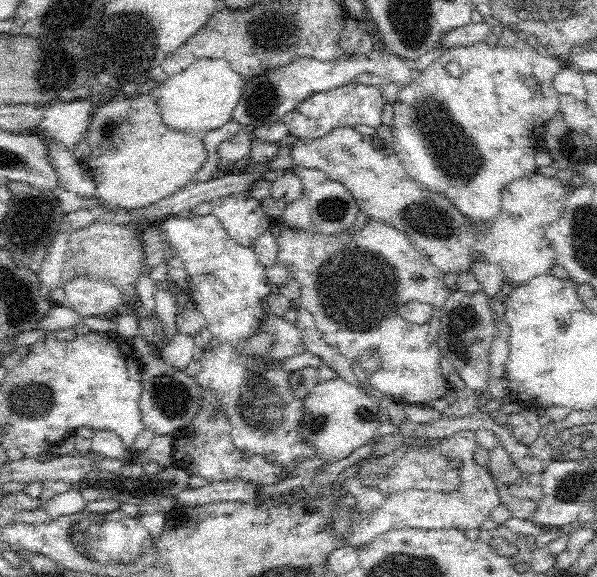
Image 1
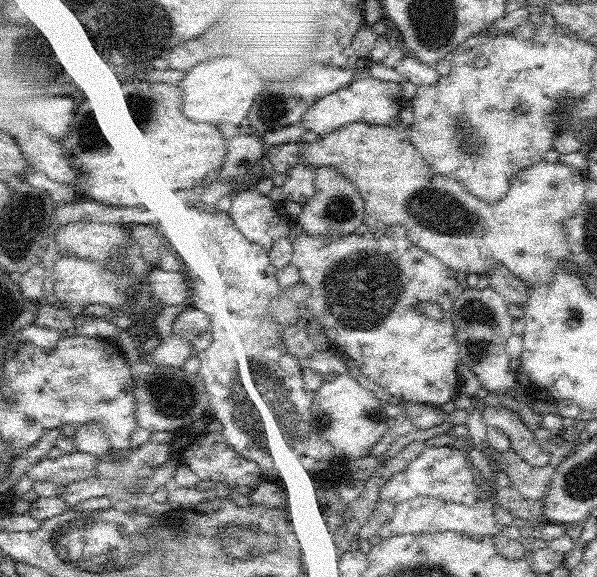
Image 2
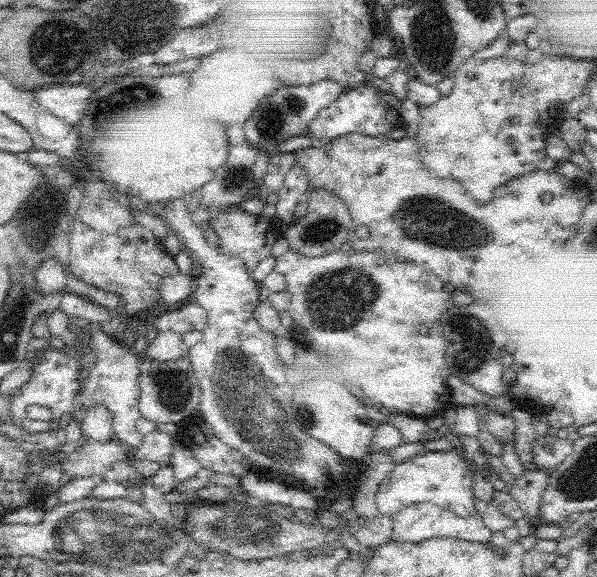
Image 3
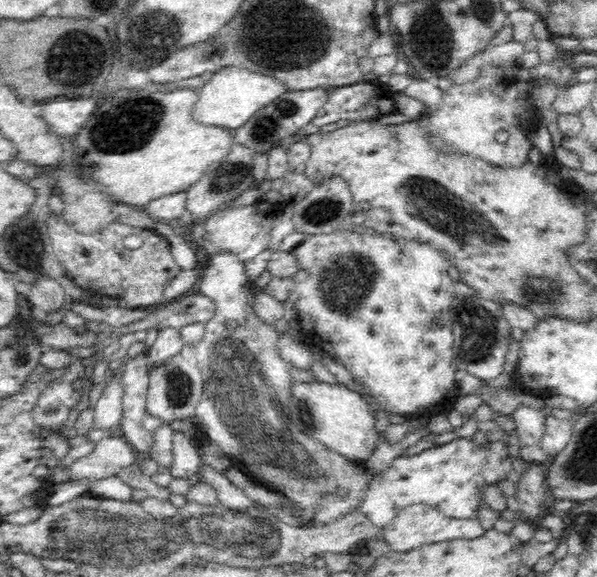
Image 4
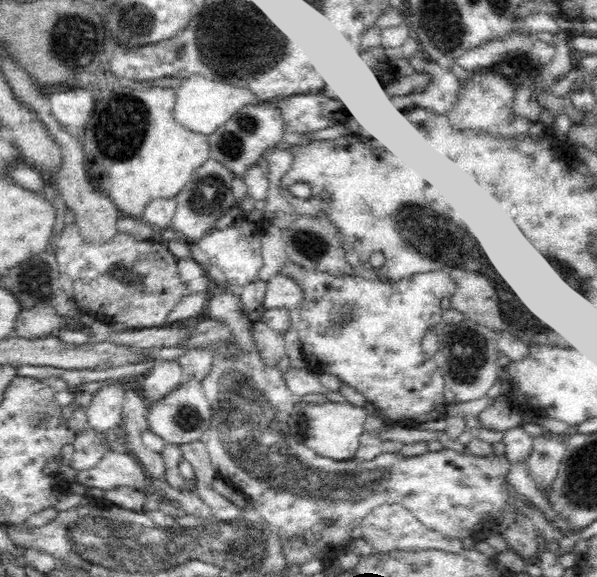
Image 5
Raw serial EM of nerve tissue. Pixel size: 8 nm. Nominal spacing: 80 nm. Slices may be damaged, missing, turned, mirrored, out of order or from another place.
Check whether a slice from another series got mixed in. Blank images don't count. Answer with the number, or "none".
none

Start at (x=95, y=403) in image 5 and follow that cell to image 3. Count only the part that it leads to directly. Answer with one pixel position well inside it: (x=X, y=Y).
(x=97, y=425)

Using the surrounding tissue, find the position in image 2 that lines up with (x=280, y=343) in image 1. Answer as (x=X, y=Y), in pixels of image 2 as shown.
(x=283, y=342)

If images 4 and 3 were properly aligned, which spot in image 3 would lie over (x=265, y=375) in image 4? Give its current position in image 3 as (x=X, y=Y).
(x=269, y=382)

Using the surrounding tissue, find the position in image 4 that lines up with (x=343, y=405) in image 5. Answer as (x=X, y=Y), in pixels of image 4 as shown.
(x=350, y=393)

